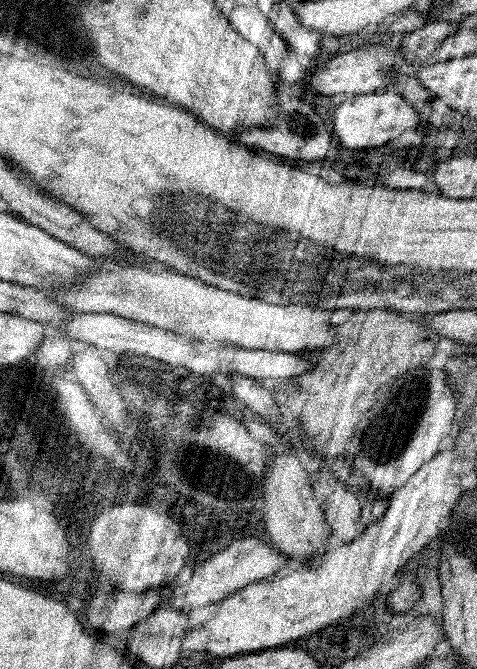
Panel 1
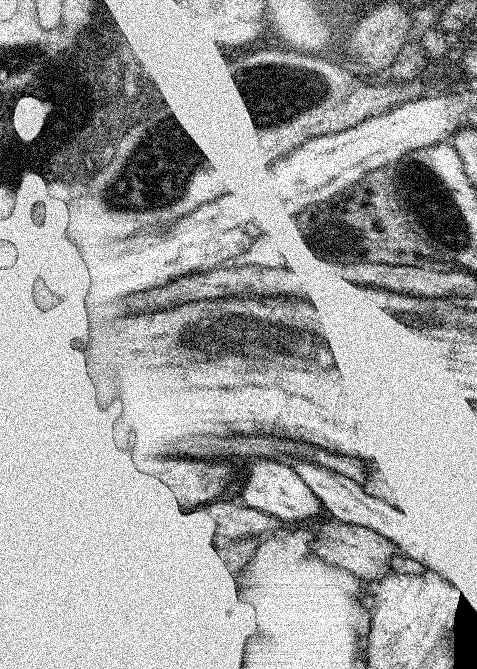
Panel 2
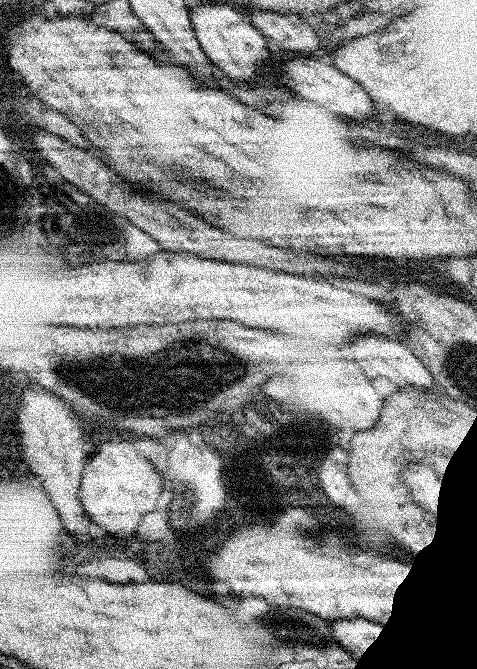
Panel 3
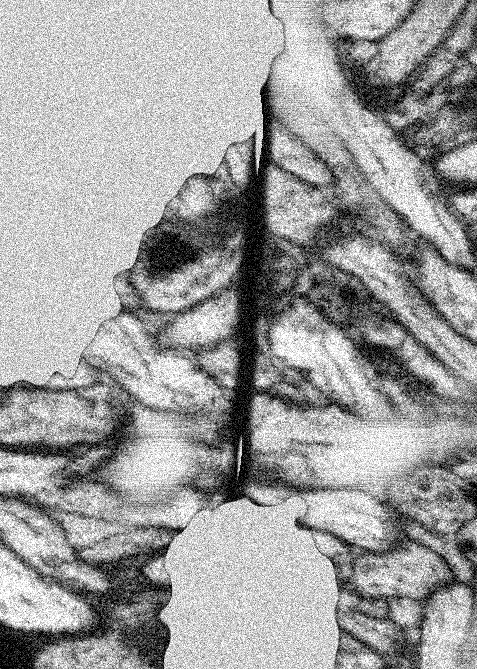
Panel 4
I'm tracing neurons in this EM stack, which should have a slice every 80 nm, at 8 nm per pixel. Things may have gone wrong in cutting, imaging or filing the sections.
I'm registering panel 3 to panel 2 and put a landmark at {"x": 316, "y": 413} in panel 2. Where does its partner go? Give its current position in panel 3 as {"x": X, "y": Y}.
{"x": 144, "y": 82}

